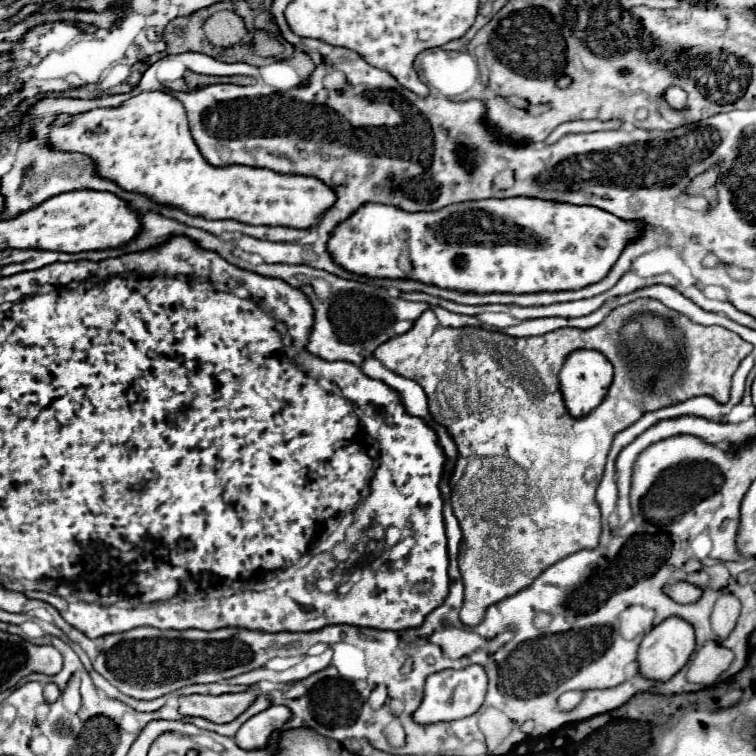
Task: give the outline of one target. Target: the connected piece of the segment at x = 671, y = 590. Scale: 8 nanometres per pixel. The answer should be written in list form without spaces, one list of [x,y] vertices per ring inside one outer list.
[[[676,582],[676,584],[666,584],[666,586],[664,586],[664,594],[670,596],[674,602],[690,604],[690,602],[698,600],[698,596],[700,596],[702,592],[700,592],[700,588],[688,584],[688,582]]]

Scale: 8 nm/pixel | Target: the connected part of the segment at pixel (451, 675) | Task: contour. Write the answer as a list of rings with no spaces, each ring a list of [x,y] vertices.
[[[470,664],[462,670],[436,672],[426,680],[424,700],[414,714],[414,720],[420,724],[432,724],[432,722],[450,722],[472,716],[482,706],[486,688],[488,688],[488,676],[480,664]]]

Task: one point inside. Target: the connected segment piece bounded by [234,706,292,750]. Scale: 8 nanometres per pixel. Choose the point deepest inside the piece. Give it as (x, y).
(254, 734)

